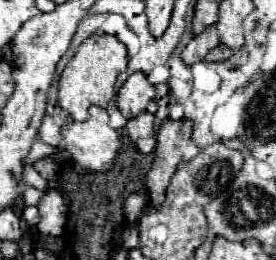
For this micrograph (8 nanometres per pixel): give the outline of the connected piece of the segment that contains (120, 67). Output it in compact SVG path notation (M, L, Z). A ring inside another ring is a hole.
M91 35L81 43L75 57L67 63L59 79L59 105L71 115L73 121L85 121L89 117L89 107L109 107L115 97L115 79L127 67L127 47L115 35Z

